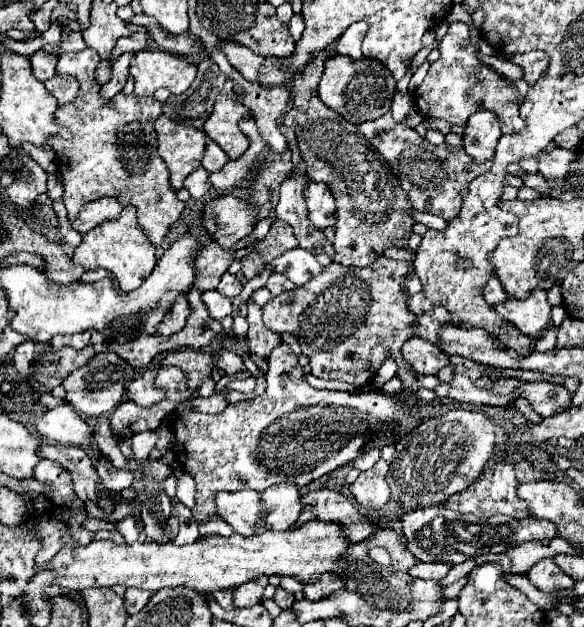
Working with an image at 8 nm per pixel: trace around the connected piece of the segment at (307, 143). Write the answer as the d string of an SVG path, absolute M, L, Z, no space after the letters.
M317 95L311 97L311 103L303 113L299 109L289 109L281 117L281 123L293 129L309 179L321 181L333 191L337 203L333 261L363 269L389 247L405 249L409 235L413 233L411 227L415 225L415 219L411 217L413 205L389 163L371 147L357 127L325 107Z

